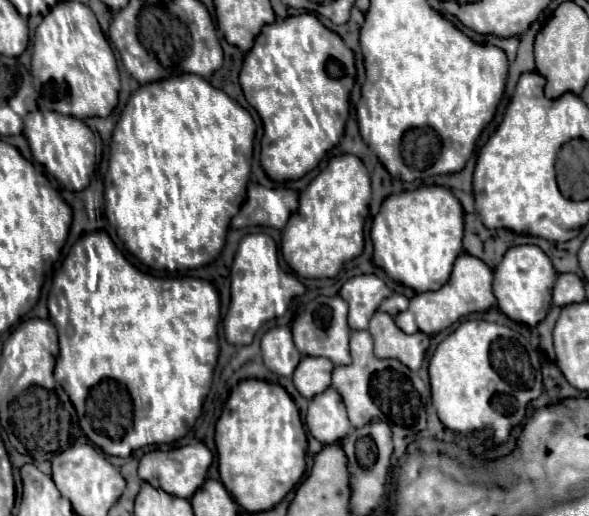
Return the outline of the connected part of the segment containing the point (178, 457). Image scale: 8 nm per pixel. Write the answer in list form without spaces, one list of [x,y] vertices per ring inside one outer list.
[[[204,443],[184,445],[184,447],[178,447],[178,449],[170,449],[170,451],[156,449],[156,451],[146,453],[140,459],[138,475],[146,483],[164,489],[170,495],[180,495],[180,497],[188,499],[188,497],[192,497],[192,491],[196,491],[196,487],[200,487],[200,483],[204,483],[204,477],[206,477],[210,463],[212,463],[212,451]]]

